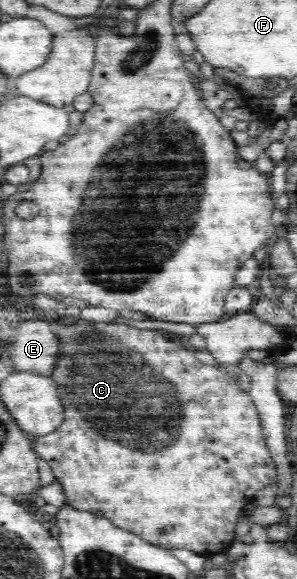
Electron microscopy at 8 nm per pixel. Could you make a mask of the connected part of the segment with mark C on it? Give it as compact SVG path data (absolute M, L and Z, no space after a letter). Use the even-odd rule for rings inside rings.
M79 321L79 323L61 327L55 337L58 341L58 354L54 362L57 363L57 367L52 367L50 371L53 373L48 373L48 379L55 383L55 387L59 387L56 389L56 393L61 393L59 401L62 405L63 422L52 433L32 438L33 449L37 452L38 458L45 460L49 466L53 467L56 483L59 483L63 489L68 506L91 513L102 512L101 518L108 519L113 525L130 531L143 541L148 541L153 545L169 549L186 548L195 553L204 554L206 557L226 553L229 545L236 539L237 521L243 515L243 509L246 509L247 503L253 503L257 493L279 477L278 468L266 445L267 441L262 431L263 426L261 426L258 411L248 392L241 390L237 385L236 376L227 376L225 372L221 371L221 368L200 362L195 356L195 351L191 351L191 346L185 343L181 345L171 343L169 339L165 339L163 335L157 333L157 330L153 331L153 329ZM115 365L121 369L121 373L113 371ZM129 447L137 449L137 451L131 451ZM164 527L172 527L172 530L166 534L162 533L161 530Z

